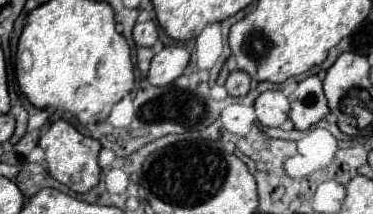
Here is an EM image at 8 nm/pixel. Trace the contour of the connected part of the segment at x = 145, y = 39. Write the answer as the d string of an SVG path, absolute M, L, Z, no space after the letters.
M143 21L133 27L133 39L137 47L151 47L157 41L157 25L153 21Z

